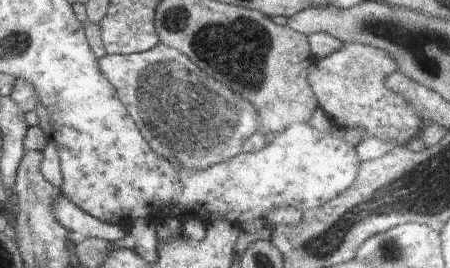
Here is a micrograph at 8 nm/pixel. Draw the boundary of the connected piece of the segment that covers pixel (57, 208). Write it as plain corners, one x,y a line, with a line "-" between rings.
61,196
54,203
52,211
56,220
79,239
95,237
109,242
117,242
127,235
127,232
119,225
103,222
83,212
65,196

